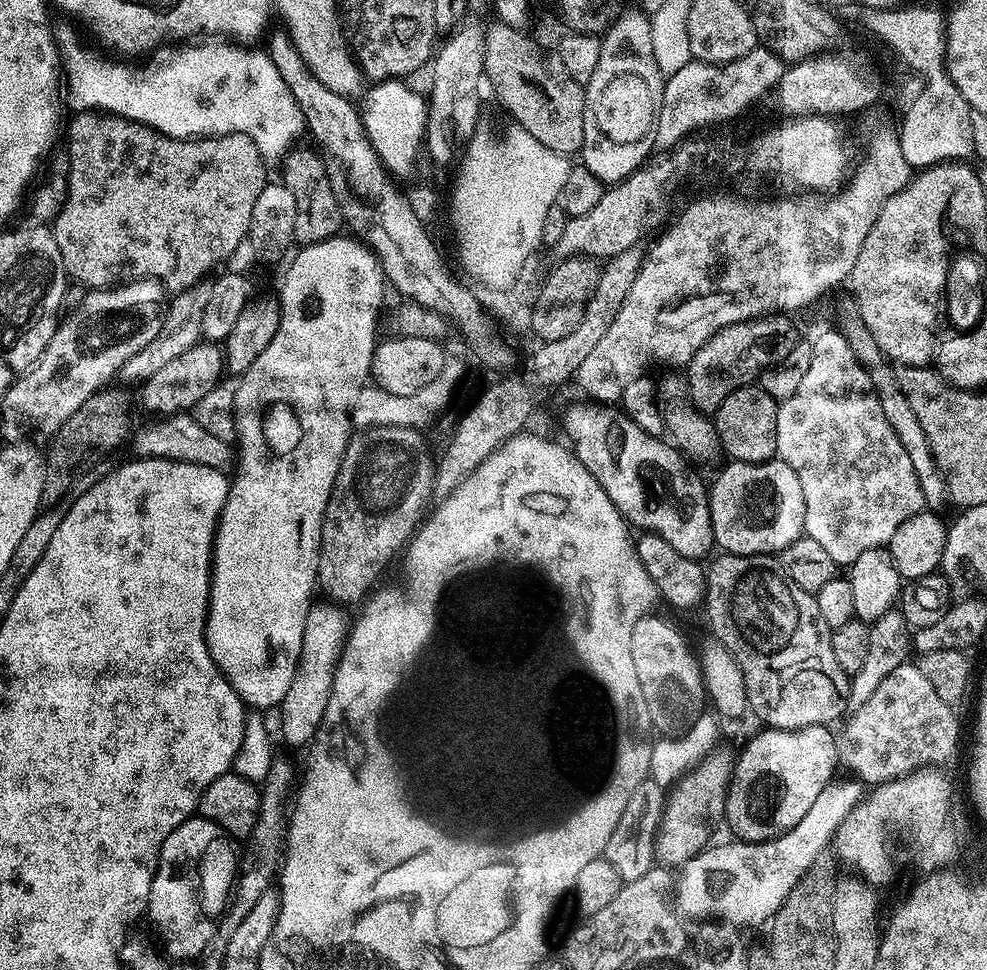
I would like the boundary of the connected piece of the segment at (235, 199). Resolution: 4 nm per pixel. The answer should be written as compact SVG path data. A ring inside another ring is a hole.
M99 110L78 112L71 118L73 120L69 124L67 121L66 124L66 132L68 128L66 151L70 158L68 197L50 227L54 234L54 242L58 242L58 254L62 254L64 269L77 285L88 290L105 290L130 284L136 280L157 280L169 293L184 294L195 289L201 283L199 280L211 268L226 263L239 250L240 243L248 240L250 214L254 211L254 202L258 194L262 194L264 185L269 183L270 176L264 169L266 167L264 155L258 150L258 146L254 146L250 138L246 138L246 134L235 132L225 136L205 136L198 140L175 140L169 136L163 136L160 132L155 132L145 124L123 120L120 116L105 114Z

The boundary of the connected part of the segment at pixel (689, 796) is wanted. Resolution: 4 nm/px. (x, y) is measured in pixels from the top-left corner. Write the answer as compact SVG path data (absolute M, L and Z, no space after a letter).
M708 754L699 761L699 764L679 781L673 796L667 799L664 813L660 819L660 829L656 831L656 860L664 866L682 866L690 858L694 858L705 848L709 847L712 836L712 823L715 822L724 810L724 793L728 788L728 781L732 776L730 760L724 756Z

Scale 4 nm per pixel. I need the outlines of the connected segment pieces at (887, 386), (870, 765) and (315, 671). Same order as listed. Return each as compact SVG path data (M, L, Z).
M864 325L857 327L856 333L848 341L851 349L854 350L855 356L862 362L867 373L870 374L871 384L875 388L875 393L878 394L886 422L893 427L899 442L905 447L906 454L909 455L910 462L913 463L914 474L918 477L918 484L922 489L925 507L937 514L943 513L942 510L949 503L945 476L938 470L937 460L930 450L929 440L926 438L922 426L919 425L918 418L914 415L914 410L910 409L906 396L898 387L895 367L887 360L884 352L874 341L874 336L866 330Z
M905 662L898 666L896 670L887 674L886 678L879 683L878 688L874 691L869 699L862 706L856 708L851 715L843 721L844 729L838 732L838 760L841 765L844 764L849 768L851 775L855 779L863 782L868 786L885 784L891 780L900 780L903 776L910 776L919 773L921 770L928 770L931 764L944 764L956 752L956 747L960 744L960 724L956 721L953 705L942 702L942 698L938 698L938 693L934 691L934 686L926 679L926 674L922 674L922 670L915 663Z
M316 602L306 614L306 630L302 630L302 654L294 670L294 682L290 682L286 698L282 698L278 705L280 736L292 748L300 748L303 744L304 747L311 745L326 714L336 667L344 652L344 641L350 633L350 621L340 612L343 611L337 607Z

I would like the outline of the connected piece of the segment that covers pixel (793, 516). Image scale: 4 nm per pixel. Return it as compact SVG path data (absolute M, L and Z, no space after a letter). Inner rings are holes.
M779 458L771 460L763 460L760 464L747 464L741 460L728 462L728 465L721 470L716 476L716 481L710 484L707 489L708 494L708 514L712 521L712 539L715 547L721 553L729 556L748 556L748 548L766 548L770 554L779 554L786 546L790 546L795 540L799 540L805 535L804 519L806 518L806 502L802 498L802 482L798 482L798 474L794 474L794 470L790 470L790 466L786 466L786 462L782 462Z

